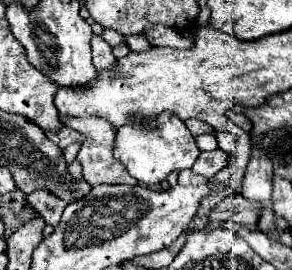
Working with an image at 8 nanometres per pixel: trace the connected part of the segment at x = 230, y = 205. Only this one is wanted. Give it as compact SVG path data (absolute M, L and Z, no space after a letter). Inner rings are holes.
M228 196L222 202L218 202L214 206L214 210L210 212L210 222L214 220L236 220L238 224L242 224L248 230L256 230L258 228L258 220L260 220L260 204L258 202L248 202L246 198L238 196Z

